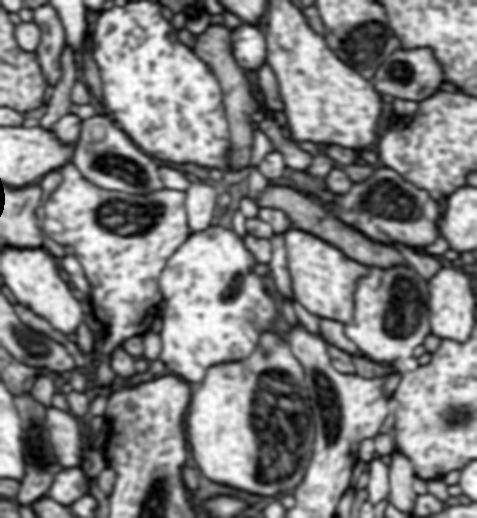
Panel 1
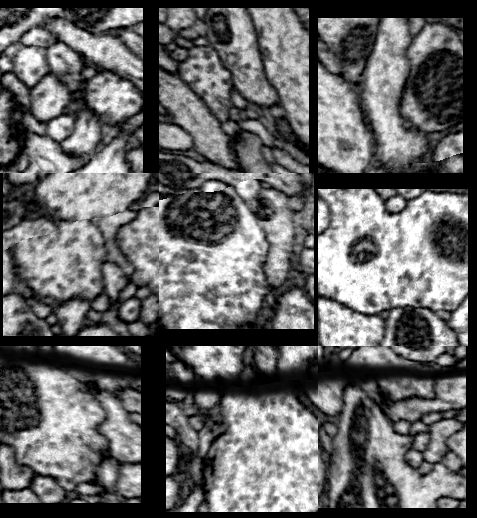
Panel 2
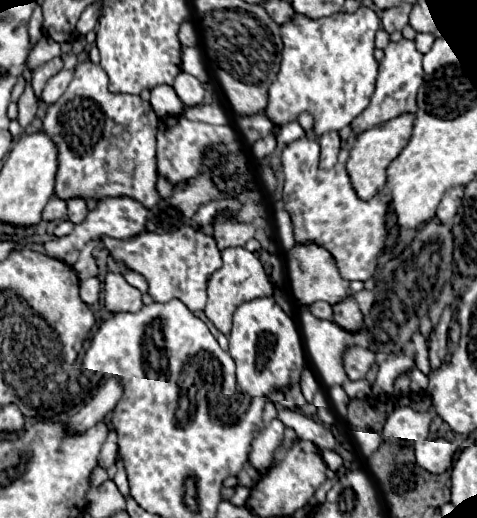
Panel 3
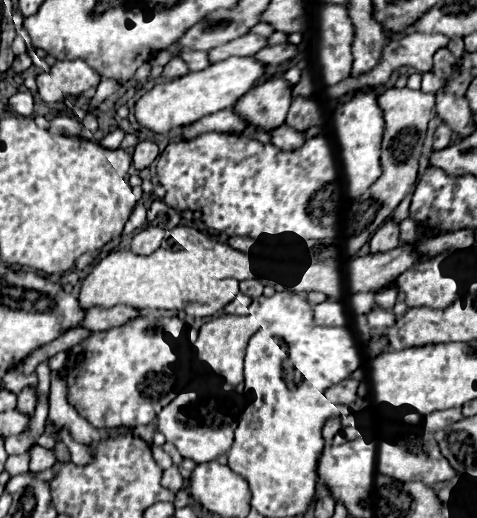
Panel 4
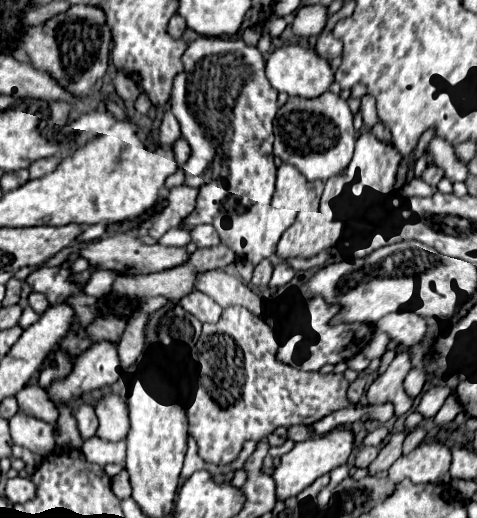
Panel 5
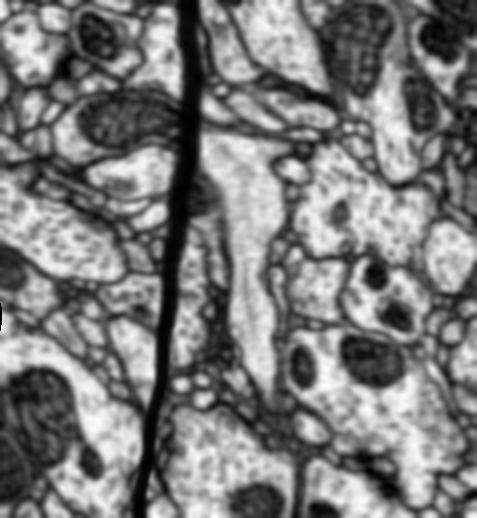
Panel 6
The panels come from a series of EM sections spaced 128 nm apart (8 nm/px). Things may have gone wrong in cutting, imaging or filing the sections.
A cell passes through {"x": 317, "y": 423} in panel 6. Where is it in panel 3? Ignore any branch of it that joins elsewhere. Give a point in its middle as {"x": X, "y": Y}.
{"x": 105, "y": 399}

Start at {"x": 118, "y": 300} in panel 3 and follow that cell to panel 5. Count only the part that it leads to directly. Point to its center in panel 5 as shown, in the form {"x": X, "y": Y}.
{"x": 406, "y": 325}

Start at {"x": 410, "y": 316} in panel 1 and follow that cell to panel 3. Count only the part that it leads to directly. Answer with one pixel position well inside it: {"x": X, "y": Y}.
{"x": 265, "y": 346}

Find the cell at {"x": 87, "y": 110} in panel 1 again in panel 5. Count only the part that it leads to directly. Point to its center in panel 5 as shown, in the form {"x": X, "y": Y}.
{"x": 99, "y": 450}

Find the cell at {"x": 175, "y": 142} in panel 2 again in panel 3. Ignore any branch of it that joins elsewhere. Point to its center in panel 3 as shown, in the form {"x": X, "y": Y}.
{"x": 325, "y": 214}

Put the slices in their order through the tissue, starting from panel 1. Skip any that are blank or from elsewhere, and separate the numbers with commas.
1, 5, 2, 4, 6, 3

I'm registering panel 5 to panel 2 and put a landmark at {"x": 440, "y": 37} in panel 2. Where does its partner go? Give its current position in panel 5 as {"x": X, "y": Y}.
{"x": 29, "y": 29}

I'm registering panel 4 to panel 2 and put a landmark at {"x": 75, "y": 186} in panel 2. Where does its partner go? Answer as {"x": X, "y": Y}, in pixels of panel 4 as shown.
{"x": 366, "y": 112}

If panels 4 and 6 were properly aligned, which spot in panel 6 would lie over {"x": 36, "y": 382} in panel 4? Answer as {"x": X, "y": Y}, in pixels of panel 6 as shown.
{"x": 409, "y": 468}

